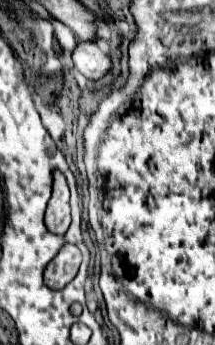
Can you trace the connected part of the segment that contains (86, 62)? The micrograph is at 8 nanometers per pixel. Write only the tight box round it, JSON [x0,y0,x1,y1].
[71,41,111,81]

